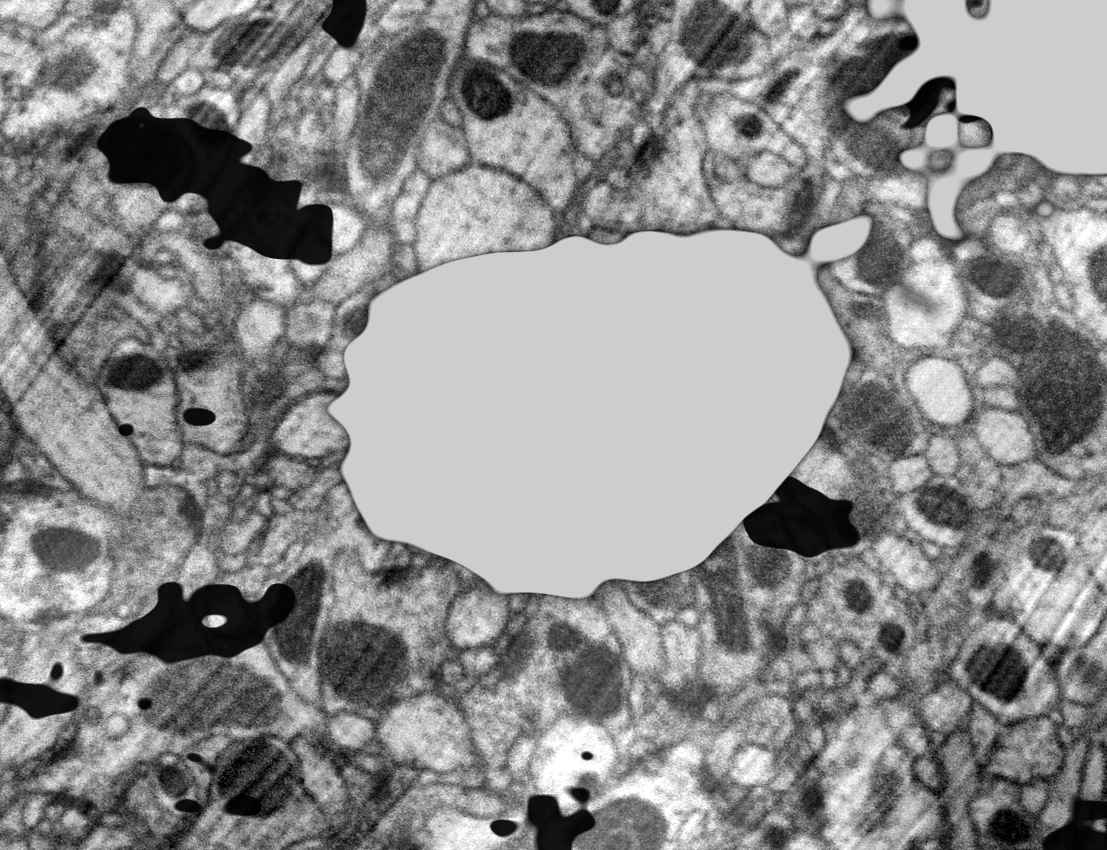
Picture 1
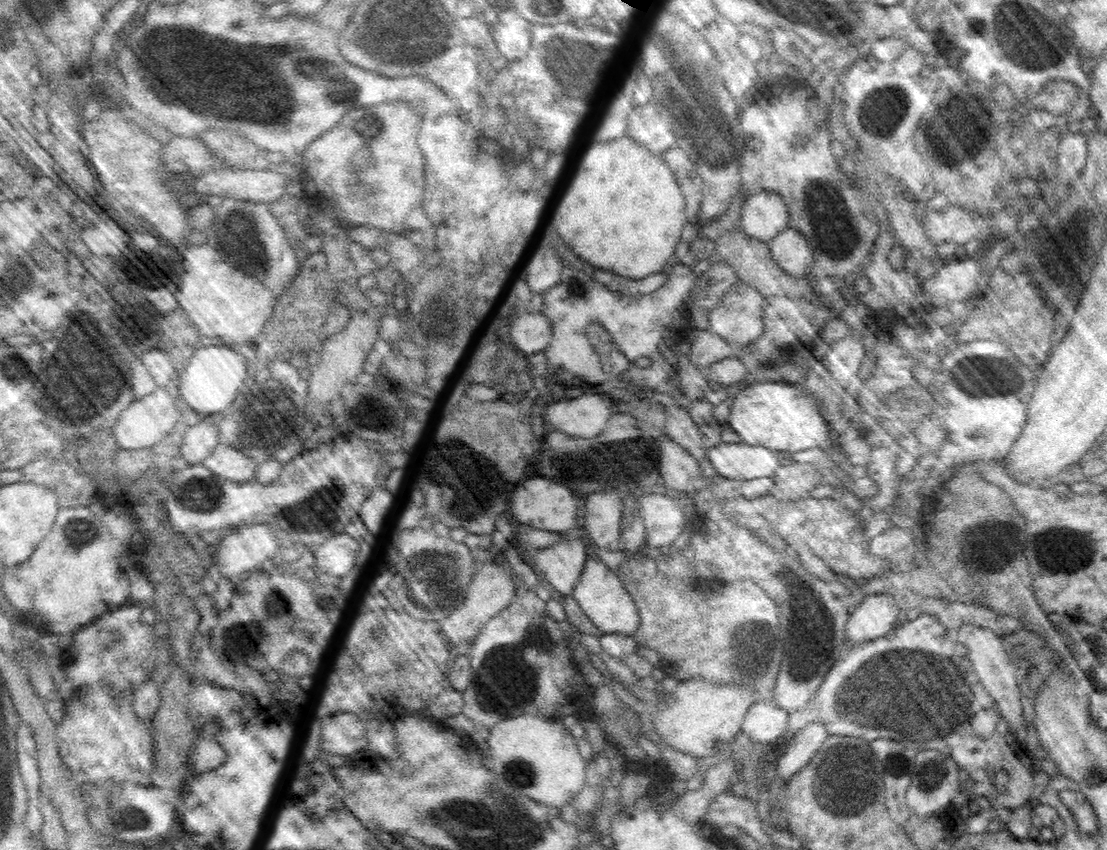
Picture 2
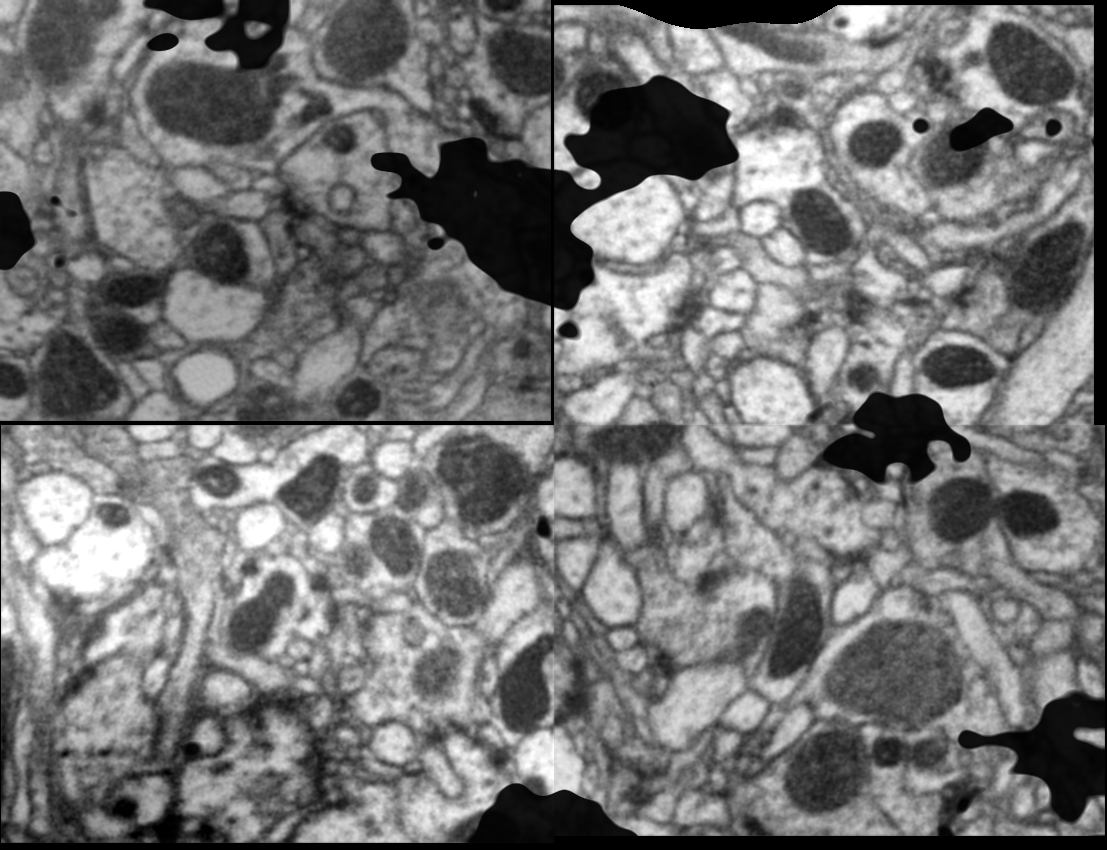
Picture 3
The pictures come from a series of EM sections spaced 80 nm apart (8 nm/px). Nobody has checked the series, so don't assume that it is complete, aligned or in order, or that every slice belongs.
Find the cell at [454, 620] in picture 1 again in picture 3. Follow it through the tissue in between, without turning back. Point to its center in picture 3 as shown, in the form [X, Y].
[611, 591]

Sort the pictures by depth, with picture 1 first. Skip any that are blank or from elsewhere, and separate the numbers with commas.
1, 2, 3

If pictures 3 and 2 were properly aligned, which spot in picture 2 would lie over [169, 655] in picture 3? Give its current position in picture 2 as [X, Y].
[157, 673]

